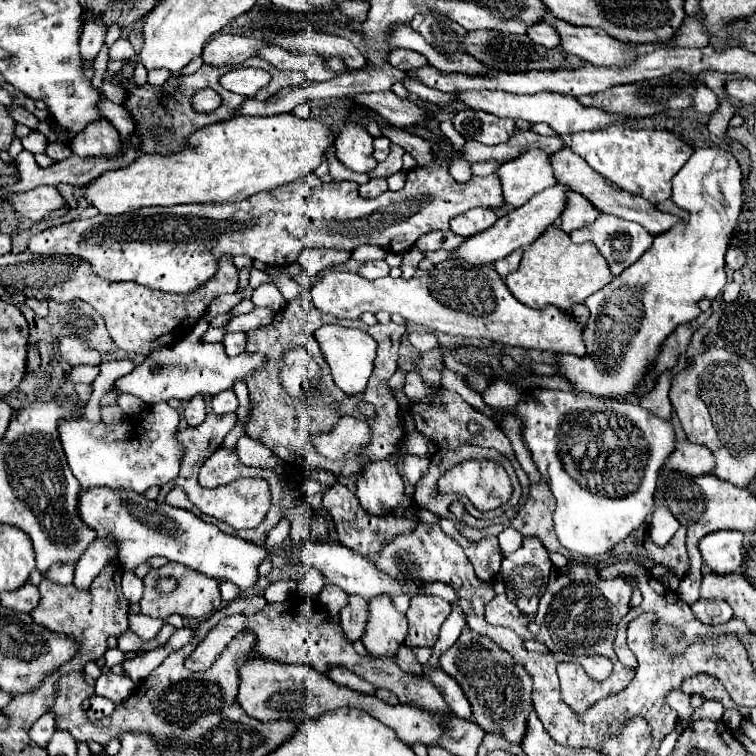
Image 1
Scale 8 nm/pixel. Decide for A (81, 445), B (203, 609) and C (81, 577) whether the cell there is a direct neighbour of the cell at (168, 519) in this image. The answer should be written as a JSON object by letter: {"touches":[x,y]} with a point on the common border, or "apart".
{"A":{"touches":[113,489]},"B":{"touches":[194,570]},"C":{"touches":[115,540]}}

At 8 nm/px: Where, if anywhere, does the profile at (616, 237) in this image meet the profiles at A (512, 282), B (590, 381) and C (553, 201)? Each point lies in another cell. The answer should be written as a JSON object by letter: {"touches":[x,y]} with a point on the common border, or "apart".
{"A":{"touches":[596,249]},"B":{"touches":[637,259]},"C":"apart"}

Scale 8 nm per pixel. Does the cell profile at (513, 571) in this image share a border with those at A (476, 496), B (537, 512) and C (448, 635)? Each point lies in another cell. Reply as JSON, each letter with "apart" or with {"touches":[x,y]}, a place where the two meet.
{"A":"apart","B":{"touches":[540,541]},"C":"apart"}

